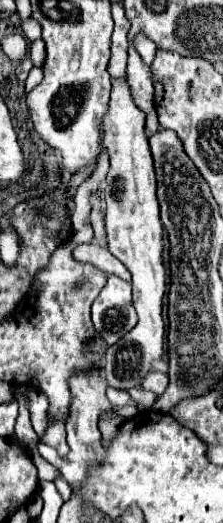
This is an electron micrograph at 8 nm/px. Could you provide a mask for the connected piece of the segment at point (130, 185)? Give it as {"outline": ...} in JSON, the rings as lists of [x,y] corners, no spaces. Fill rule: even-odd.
{"outline":[[[126,77],[110,79],[112,93],[108,111],[102,119],[104,137],[102,143],[110,155],[110,171],[106,175],[106,233],[108,249],[120,259],[132,275],[132,301],[138,311],[136,327],[122,337],[116,345],[108,347],[104,355],[104,377],[110,387],[130,389],[138,387],[142,377],[152,369],[152,361],[164,353],[166,325],[162,321],[162,297],[166,291],[166,269],[162,263],[162,223],[156,199],[154,161],[144,131],[144,111],[136,107]]]}

